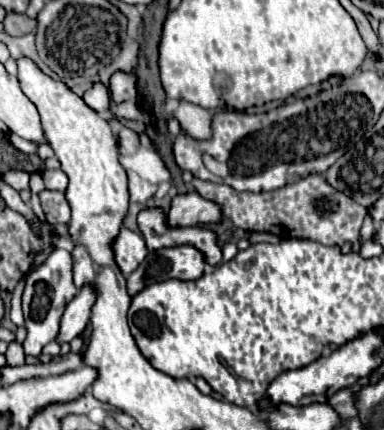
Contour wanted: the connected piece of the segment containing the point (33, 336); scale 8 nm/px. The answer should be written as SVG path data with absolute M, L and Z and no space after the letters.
M55 248L35 270L27 274L25 280L25 290L23 290L23 316L25 316L25 328L27 328L27 338L23 342L25 354L39 356L41 348L55 340L59 332L59 322L61 314L65 312L65 306L75 298L77 288L73 284L73 258L67 250Z

